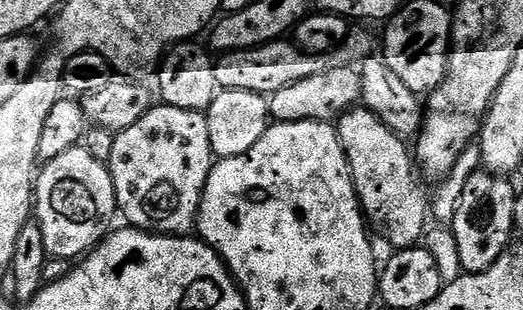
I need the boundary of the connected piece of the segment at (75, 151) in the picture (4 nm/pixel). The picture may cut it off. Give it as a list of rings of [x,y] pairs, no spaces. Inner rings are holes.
[[[74,147],[56,155],[35,181],[35,223],[41,228],[39,245],[42,250],[51,247],[50,258],[72,259],[88,254],[105,240],[113,216],[116,218],[119,213],[108,164],[100,165],[96,155],[83,148]],[[49,191],[55,191],[55,195],[49,195]]]

